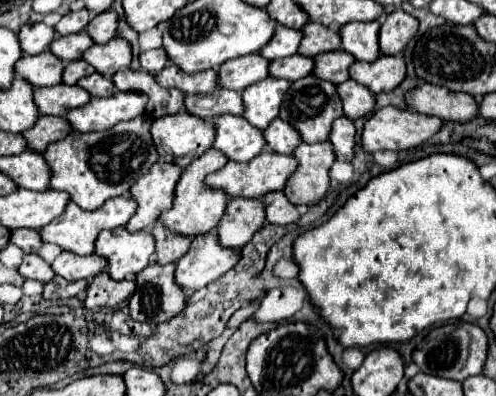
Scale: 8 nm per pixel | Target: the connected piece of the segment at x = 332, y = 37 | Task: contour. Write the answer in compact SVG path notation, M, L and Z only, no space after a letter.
M305 23L301 33L303 33L303 39L301 39L297 53L303 55L303 57L313 57L313 55L341 47L337 29L323 27L323 25L317 25L317 23Z

